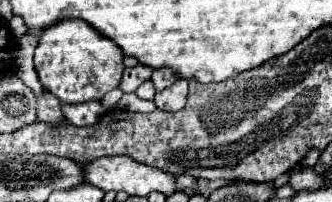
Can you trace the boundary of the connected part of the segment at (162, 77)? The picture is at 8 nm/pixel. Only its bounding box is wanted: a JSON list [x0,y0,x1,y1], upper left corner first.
[151,67,179,91]

